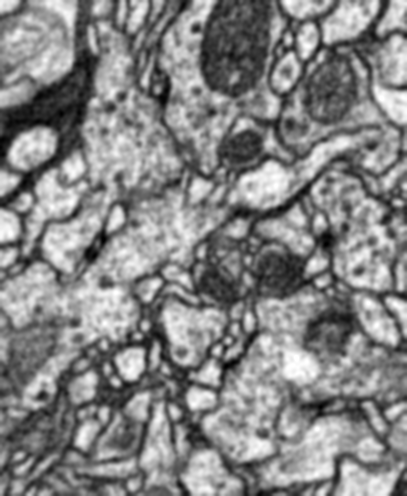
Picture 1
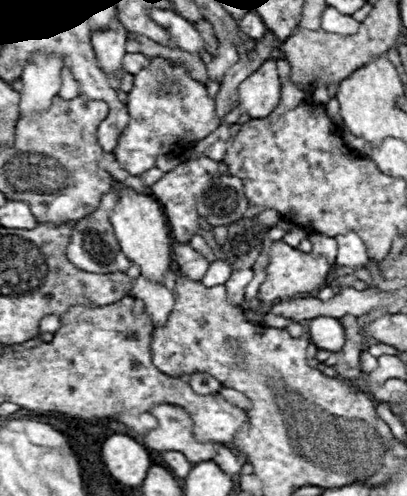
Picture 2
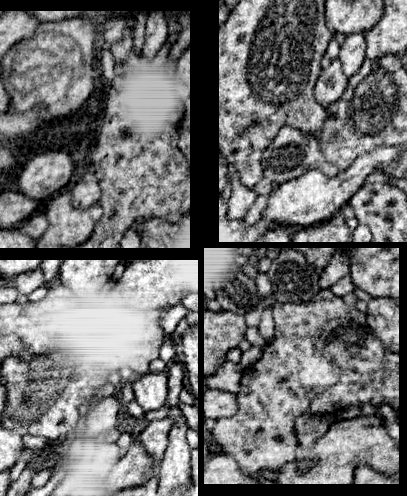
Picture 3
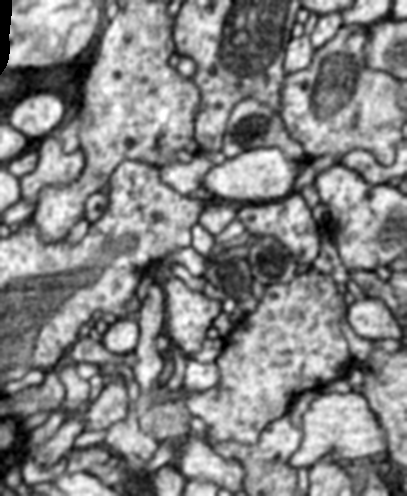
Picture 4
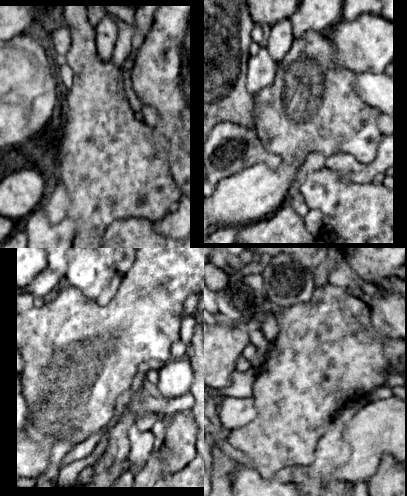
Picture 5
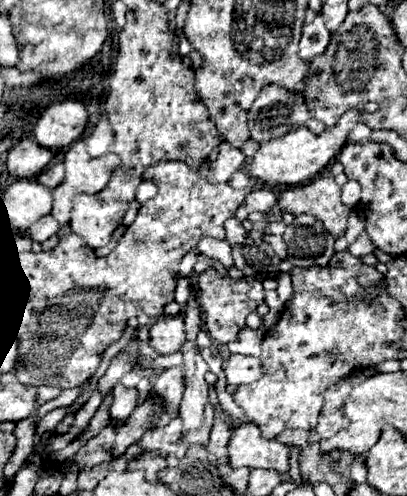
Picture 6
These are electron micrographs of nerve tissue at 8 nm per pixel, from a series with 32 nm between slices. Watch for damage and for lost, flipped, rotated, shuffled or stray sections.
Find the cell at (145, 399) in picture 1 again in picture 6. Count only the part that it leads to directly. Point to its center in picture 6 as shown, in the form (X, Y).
(169, 388)

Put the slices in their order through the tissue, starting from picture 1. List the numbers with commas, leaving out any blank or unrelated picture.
1, 3, 6, 5, 2, 4

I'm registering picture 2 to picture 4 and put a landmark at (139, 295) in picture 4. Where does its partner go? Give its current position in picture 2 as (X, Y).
(282, 324)

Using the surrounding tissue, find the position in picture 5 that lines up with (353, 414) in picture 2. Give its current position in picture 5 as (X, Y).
(94, 406)

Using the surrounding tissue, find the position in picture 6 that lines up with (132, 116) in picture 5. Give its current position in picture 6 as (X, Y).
(181, 59)

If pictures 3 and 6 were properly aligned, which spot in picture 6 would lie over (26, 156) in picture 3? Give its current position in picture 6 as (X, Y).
(41, 106)

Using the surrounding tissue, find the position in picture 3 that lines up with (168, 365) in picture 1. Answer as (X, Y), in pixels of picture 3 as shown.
(188, 393)

